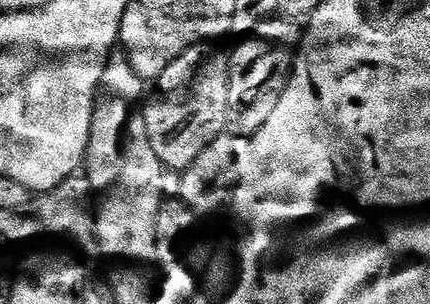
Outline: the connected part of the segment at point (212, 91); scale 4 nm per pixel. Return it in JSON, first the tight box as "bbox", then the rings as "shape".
{"bbox":[141,43,230,171],"shape":[[[203,43],[188,47],[180,59],[172,59],[168,67],[160,74],[156,82],[154,94],[150,97],[146,109],[141,110],[144,119],[144,127],[148,127],[148,139],[152,139],[152,151],[158,153],[158,157],[171,170],[185,171],[212,139],[216,139],[221,133],[227,132],[228,123],[228,79],[230,78],[230,59],[227,50],[217,49],[214,43]]]}

